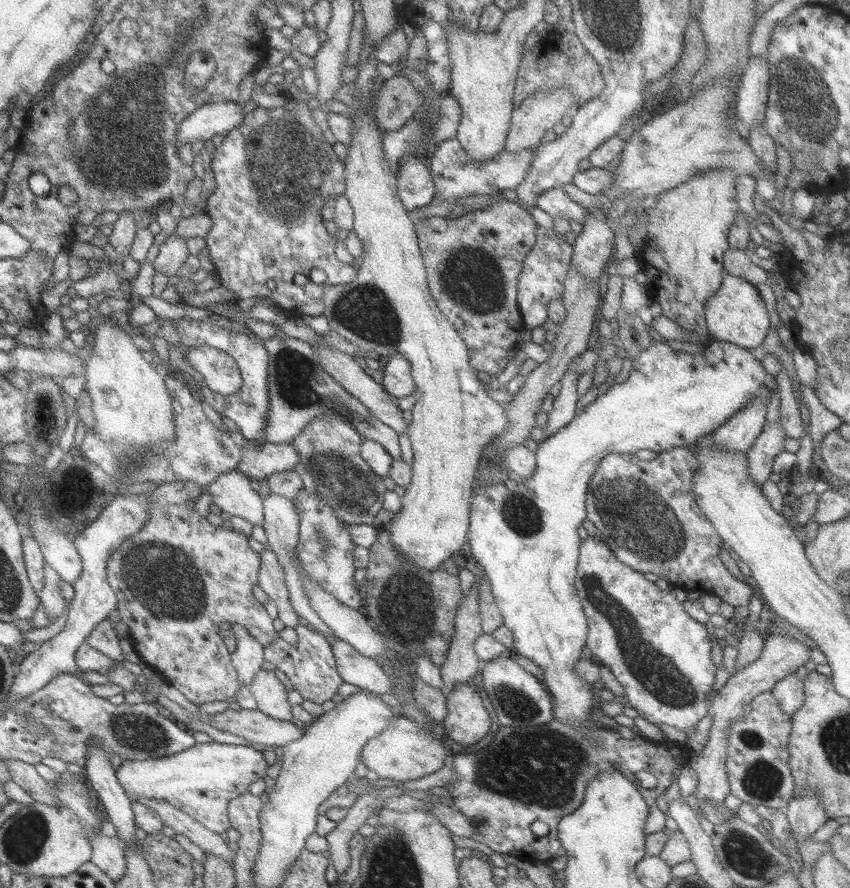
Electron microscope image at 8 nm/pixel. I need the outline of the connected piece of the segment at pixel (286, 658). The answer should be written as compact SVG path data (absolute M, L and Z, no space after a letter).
M305 624L295 625L294 630L297 634L295 646L277 637L275 641L262 647L263 662L271 662L277 670L283 672L293 692L298 693L301 699L321 705L337 694L337 687L343 683L337 675L331 645L324 636L321 636L319 632L313 632Z

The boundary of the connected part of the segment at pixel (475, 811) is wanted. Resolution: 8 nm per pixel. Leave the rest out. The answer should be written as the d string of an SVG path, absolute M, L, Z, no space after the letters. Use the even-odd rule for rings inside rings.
M555 720L542 726L500 727L495 732L493 740L489 744L485 744L481 750L477 750L473 754L457 753L455 758L450 760L451 769L457 775L457 779L453 779L451 783L443 787L449 792L451 808L455 808L465 819L475 818L479 821L478 836L470 839L487 846L493 852L513 855L525 862L539 863L565 854L561 844L557 841L557 822L579 807L583 801L587 781L601 772L606 772L606 770L617 770L621 775L626 776L631 783L637 785L639 794L648 806L648 816L645 820L643 833L647 835L662 831L665 828L664 823L667 821L667 817L659 811L655 800L672 784L671 771L673 771L673 767L676 767L677 764L683 766L691 754L684 749L684 746L670 744L665 740L653 741L643 737L635 740L623 739L617 732L607 727L597 728L592 722L584 728L590 734L589 739L582 738L584 732L569 729L566 725ZM485 752L487 752L487 792L485 792ZM639 771L649 772L656 778L654 788L645 789L638 785L635 773ZM535 821L543 822L549 827L549 833L546 836L534 836L530 832L529 825Z

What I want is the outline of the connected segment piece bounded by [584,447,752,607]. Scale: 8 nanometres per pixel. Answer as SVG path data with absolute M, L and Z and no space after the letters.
M670 448L647 461L637 459L634 454L607 454L599 460L587 482L584 500L587 520L602 534L601 540L611 549L613 556L635 572L651 572L657 578L663 578L679 595L709 594L729 606L745 606L752 589L745 580L731 576L719 560L722 542L697 507L691 491L695 470L697 459L690 448Z

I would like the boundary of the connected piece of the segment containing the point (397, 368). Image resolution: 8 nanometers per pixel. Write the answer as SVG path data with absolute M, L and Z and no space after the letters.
M391 353L382 361L382 378L380 385L383 390L396 399L414 393L409 363L400 355Z

